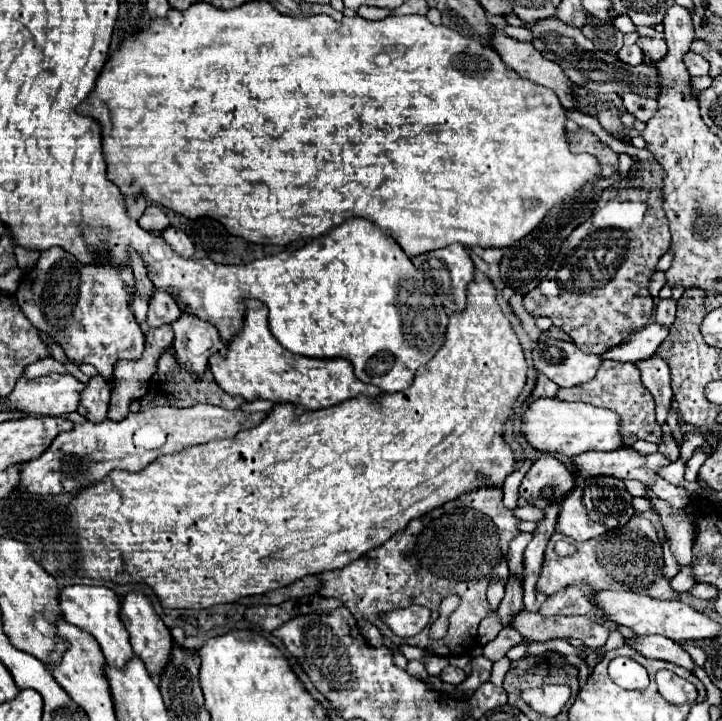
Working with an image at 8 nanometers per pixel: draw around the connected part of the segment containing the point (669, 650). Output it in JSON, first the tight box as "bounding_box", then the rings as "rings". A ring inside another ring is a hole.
{"bounding_box":[630,635,696,671],"rings":[[[650,635],[650,637],[638,637],[634,643],[630,643],[638,653],[642,653],[644,657],[650,657],[650,659],[664,659],[664,661],[670,661],[670,663],[676,663],[688,671],[694,671],[696,669],[696,663],[692,661],[692,657],[688,655],[688,651],[668,639],[668,637],[660,637],[660,635]]]}

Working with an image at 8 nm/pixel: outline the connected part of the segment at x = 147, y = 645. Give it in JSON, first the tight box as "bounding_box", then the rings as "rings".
{"bounding_box":[120,591,172,675],"rings":[[[140,591],[128,593],[120,603],[120,621],[124,623],[126,631],[130,633],[130,643],[132,643],[134,653],[140,655],[140,659],[144,661],[144,665],[150,673],[160,675],[160,671],[168,663],[168,655],[170,655],[170,647],[172,647],[172,635],[170,635],[168,627],[164,625],[164,621],[156,615],[150,597],[140,593]]]}

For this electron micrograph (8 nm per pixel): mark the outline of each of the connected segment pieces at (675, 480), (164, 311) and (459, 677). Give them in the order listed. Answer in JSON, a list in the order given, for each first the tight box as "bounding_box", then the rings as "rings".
[{"bounding_box":[658,457,686,487],"rings":[[[678,457],[678,461],[662,467],[658,473],[660,473],[668,483],[682,487],[682,483],[684,483],[684,469],[686,469],[686,461],[684,461],[682,457]]]},{"bounding_box":[146,289,180,327],"rings":[[[154,289],[148,303],[148,317],[146,317],[148,325],[160,327],[164,323],[172,323],[178,317],[180,317],[180,307],[176,305],[174,297],[164,289]]]},{"bounding_box":[440,665,468,685],"rings":[[[448,665],[448,667],[440,673],[440,679],[446,681],[446,683],[452,683],[452,685],[460,685],[466,677],[468,677],[468,675],[466,675],[464,669],[460,669],[460,667],[452,667],[452,665]]]}]

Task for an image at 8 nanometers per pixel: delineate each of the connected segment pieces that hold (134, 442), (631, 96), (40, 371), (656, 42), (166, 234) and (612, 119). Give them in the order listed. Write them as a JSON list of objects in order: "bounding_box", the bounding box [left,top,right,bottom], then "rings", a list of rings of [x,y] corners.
[{"bounding_box":[20,405,266,495],"rings":[[[156,405],[138,413],[128,413],[122,421],[86,421],[68,433],[60,433],[38,459],[22,465],[20,489],[40,495],[82,491],[106,479],[114,469],[140,471],[160,455],[178,453],[212,439],[234,437],[238,431],[252,429],[264,419],[266,413],[244,413],[242,409],[228,411],[216,405],[194,405],[186,409]]]},{"bounding_box":[622,93,658,123],"rings":[[[624,93],[622,99],[624,99],[624,107],[626,107],[636,119],[640,119],[640,121],[644,121],[644,123],[646,123],[648,119],[652,119],[654,113],[656,113],[656,109],[658,109],[656,99],[640,97],[640,95],[636,95],[636,93]]]},{"bounding_box":[24,357,68,379],"rings":[[[44,357],[44,359],[40,359],[38,363],[32,363],[32,365],[24,371],[26,379],[34,379],[34,377],[40,377],[40,375],[50,375],[50,373],[68,373],[68,371],[64,369],[62,363],[58,363],[58,361],[52,359],[52,357]]]},{"bounding_box":[638,37,668,63],"rings":[[[640,37],[640,39],[638,39],[638,45],[640,45],[640,49],[644,51],[644,55],[650,57],[654,63],[660,61],[660,59],[664,59],[664,55],[668,53],[666,41],[664,41],[664,39],[648,39],[648,37]]]},{"bounding_box":[160,227,194,257],"rings":[[[168,227],[160,235],[178,255],[182,255],[182,257],[192,257],[194,255],[194,245],[184,231],[180,231],[176,227]]]},{"bounding_box":[598,107,620,137],"rings":[[[614,107],[614,109],[610,109],[610,111],[602,111],[600,113],[600,117],[598,117],[598,121],[600,121],[600,125],[608,131],[608,133],[612,133],[614,137],[618,135],[618,131],[620,131],[620,111]]]}]

